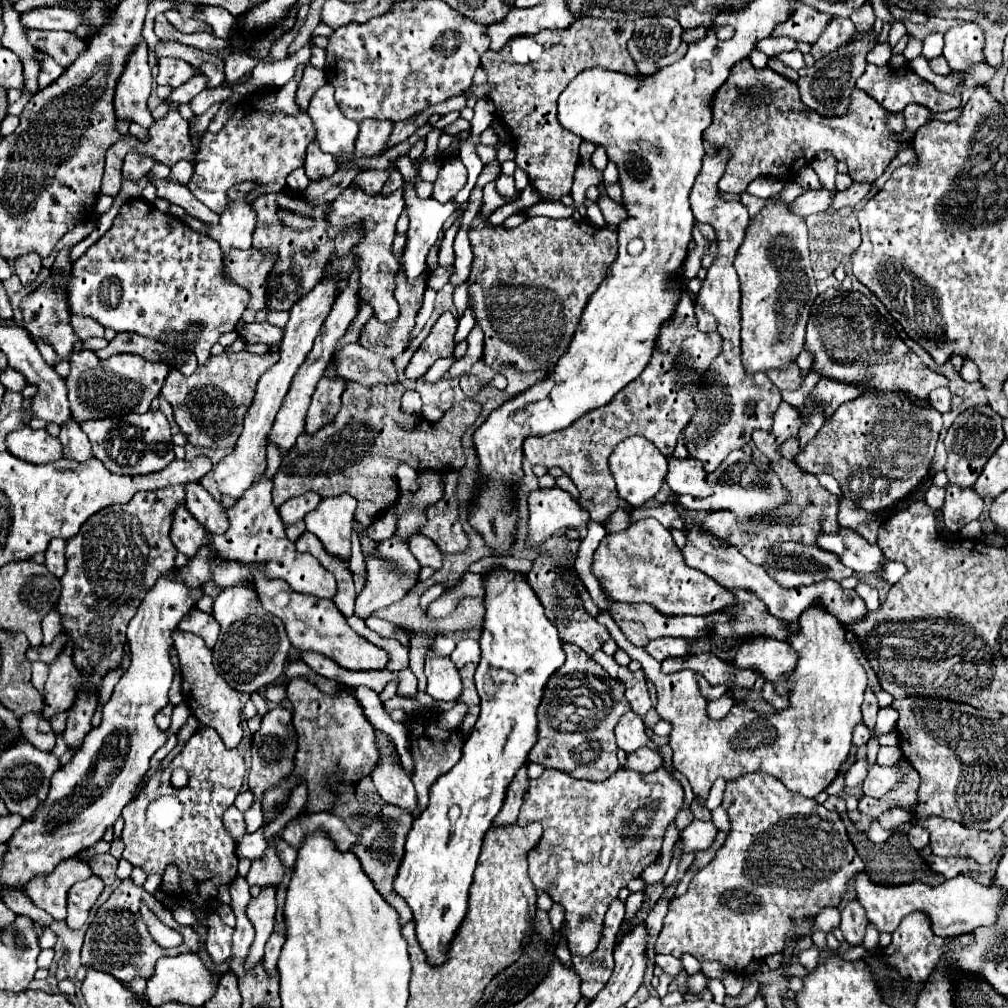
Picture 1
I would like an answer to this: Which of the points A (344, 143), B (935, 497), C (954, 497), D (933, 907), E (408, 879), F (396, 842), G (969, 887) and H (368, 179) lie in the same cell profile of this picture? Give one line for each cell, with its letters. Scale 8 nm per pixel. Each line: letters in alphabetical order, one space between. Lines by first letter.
A
B
C
D G
E
F
H

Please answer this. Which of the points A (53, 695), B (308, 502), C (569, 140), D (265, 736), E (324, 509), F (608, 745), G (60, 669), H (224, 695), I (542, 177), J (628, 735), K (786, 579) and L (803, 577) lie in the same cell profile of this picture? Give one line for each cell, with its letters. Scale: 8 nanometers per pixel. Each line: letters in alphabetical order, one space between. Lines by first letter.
A G
B
C I
D
E
F
H
J
K L

